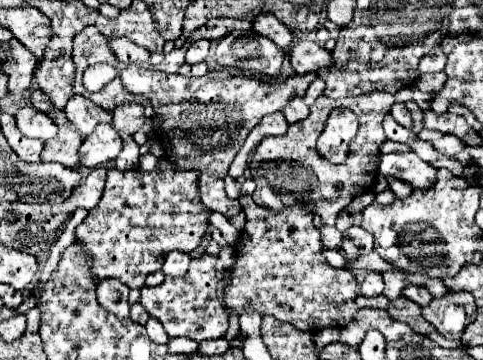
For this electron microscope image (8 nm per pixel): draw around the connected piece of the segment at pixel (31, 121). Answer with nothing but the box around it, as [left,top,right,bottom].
[16,106,58,140]

